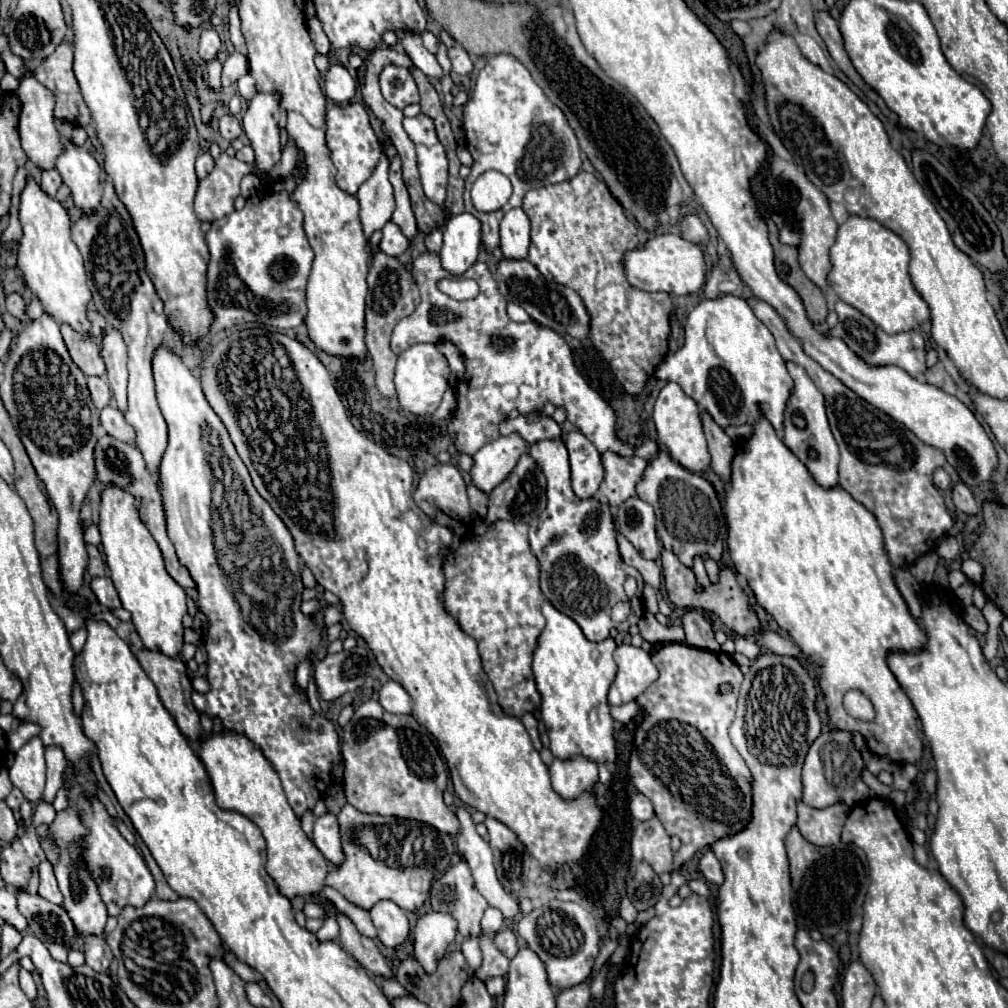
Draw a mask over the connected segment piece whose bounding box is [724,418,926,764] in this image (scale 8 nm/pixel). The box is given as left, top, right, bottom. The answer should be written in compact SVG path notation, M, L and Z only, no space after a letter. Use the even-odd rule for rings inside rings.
M760 418L748 440L736 446L732 474L724 492L724 514L728 520L728 552L736 572L748 580L758 604L818 666L820 690L828 702L832 724L840 730L860 732L870 750L878 756L888 754L890 760L900 764L904 764L904 760L916 762L922 756L916 710L890 672L886 654L888 650L918 652L926 642L926 634L910 616L906 602L894 584L882 544L882 532L874 514L856 502L842 486L824 488L816 484L808 468L776 436L768 418ZM848 690L862 690L872 700L876 710L872 722L860 722L844 710L842 696Z

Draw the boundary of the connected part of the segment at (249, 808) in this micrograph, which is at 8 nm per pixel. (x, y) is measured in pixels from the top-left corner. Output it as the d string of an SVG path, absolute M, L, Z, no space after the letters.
M222 730L202 736L198 754L212 780L218 806L244 814L262 830L268 852L266 870L278 884L280 892L288 898L298 894L320 894L328 874L328 860L302 832L300 820L286 800L280 776L268 758L264 758L262 750L252 746L252 740L236 730Z

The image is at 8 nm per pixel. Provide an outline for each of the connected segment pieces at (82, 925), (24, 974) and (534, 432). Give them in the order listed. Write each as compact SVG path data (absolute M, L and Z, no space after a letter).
M66 806L62 812L56 812L54 822L48 824L48 836L46 840L52 842L58 848L58 862L54 864L54 876L58 880L58 888L64 896L64 910L72 918L74 926L78 928L80 934L104 934L106 926L106 904L100 896L100 888L96 880L92 878L92 872L88 866L84 866L84 846L82 840L86 838L88 828L80 822L80 814L74 806Z
M20 966L20 986L22 986L24 994L34 1002L36 1000L36 984L32 980L32 974L28 970L24 970L22 966Z
M530 414L530 416L518 416L514 420L504 420L500 424L500 434L520 434L530 446L540 442L540 440L560 440L562 430L552 418L542 418L540 414Z

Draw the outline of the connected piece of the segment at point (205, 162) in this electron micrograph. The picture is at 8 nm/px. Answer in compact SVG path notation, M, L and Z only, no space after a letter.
M208 152L200 154L198 160L196 160L196 174L198 174L198 178L204 178L212 168L214 168L214 160L212 160L212 156L210 156Z

